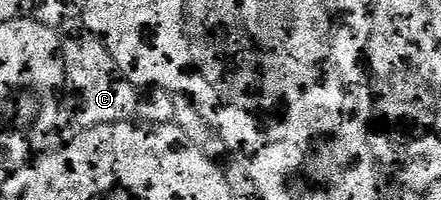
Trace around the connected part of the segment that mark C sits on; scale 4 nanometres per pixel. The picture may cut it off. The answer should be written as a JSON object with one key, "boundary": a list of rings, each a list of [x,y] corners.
{"boundary":[[[77,26],[63,33],[60,56],[64,59],[64,83],[76,99],[76,120],[81,129],[106,126],[136,116],[140,101],[136,85],[121,74],[114,58],[110,58],[110,50],[106,50],[104,43],[89,28]]]}

